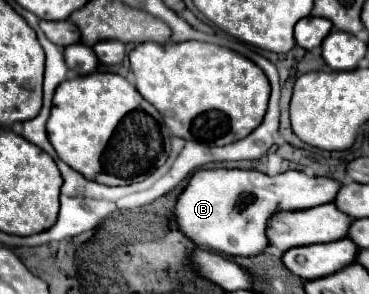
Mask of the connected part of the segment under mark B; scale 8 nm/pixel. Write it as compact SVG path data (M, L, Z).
M198 170L180 194L174 214L180 230L198 246L210 246L228 256L254 256L268 244L266 228L274 214L284 210L308 210L332 202L340 182L328 176L310 178L304 172L284 172L268 176L256 170Z

